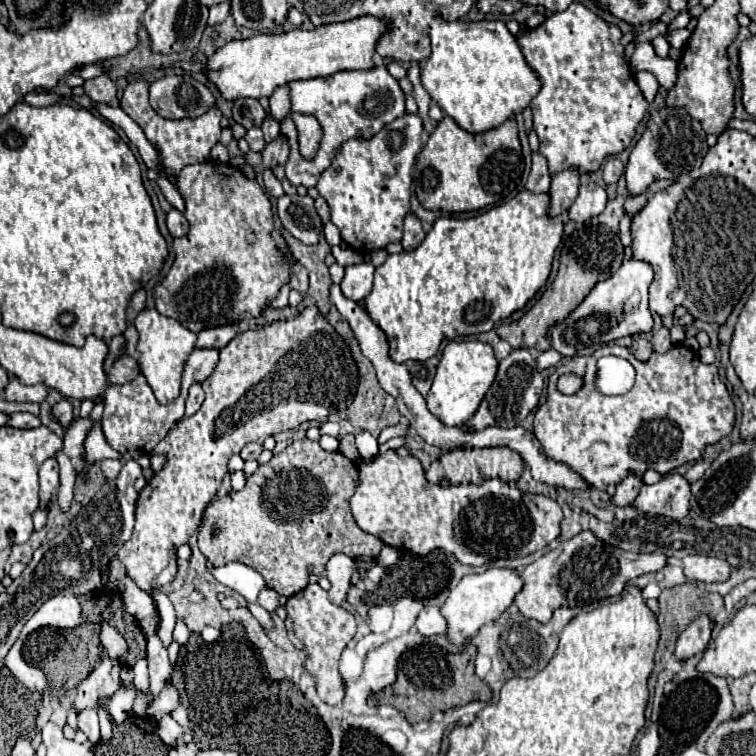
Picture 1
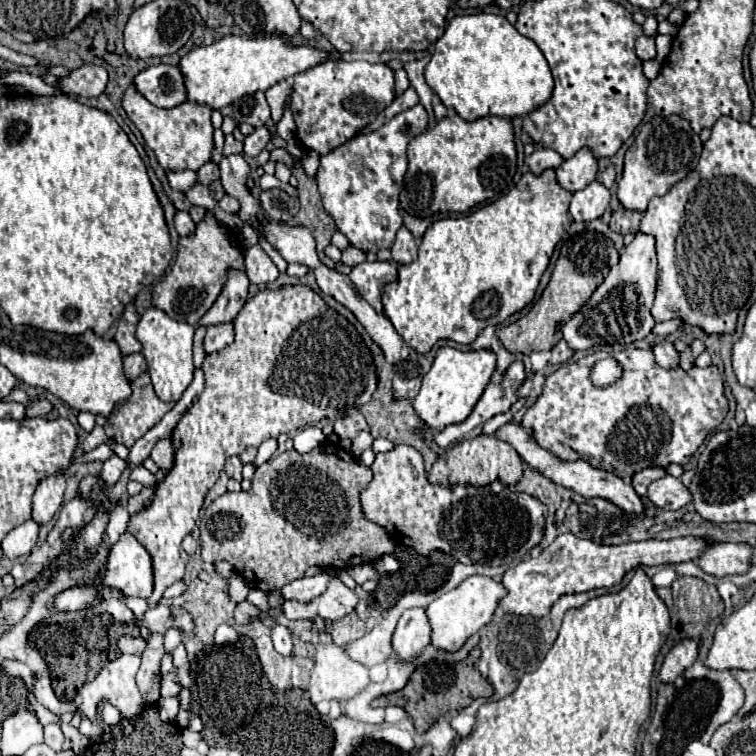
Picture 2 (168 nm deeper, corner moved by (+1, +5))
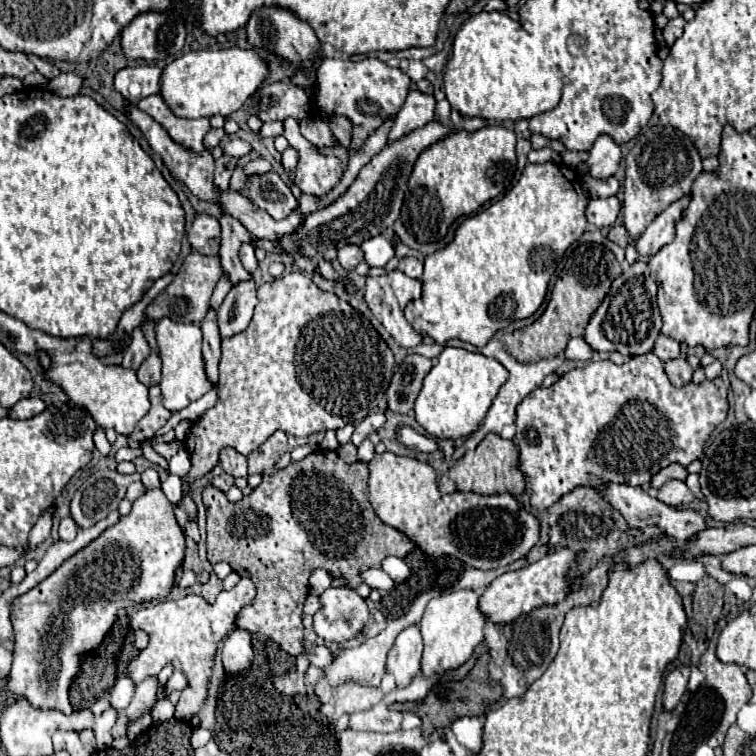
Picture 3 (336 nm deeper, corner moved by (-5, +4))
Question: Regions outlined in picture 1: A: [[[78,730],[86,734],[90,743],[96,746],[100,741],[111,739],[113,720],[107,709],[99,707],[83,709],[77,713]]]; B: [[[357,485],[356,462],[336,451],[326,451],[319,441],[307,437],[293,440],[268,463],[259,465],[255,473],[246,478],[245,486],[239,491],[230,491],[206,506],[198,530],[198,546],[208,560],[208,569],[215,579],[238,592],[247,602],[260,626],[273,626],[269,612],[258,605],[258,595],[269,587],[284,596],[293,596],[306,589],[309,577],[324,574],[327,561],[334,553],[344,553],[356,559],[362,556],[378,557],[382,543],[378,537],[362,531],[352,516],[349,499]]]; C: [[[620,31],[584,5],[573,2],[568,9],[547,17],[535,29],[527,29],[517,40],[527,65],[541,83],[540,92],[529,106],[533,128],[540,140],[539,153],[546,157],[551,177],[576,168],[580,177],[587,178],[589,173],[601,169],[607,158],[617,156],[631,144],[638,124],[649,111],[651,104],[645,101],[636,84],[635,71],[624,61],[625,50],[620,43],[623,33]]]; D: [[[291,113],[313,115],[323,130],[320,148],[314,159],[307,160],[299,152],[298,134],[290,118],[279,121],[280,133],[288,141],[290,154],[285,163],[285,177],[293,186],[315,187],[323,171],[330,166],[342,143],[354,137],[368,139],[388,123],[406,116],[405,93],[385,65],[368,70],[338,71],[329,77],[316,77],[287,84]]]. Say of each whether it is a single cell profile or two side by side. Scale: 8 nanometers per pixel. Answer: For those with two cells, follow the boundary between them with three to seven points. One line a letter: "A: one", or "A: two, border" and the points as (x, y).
A: two, border (96, 709), (98, 725), (100, 740)
B: two, border (209, 564), (221, 565), (231, 561), (241, 562), (252, 568), (267, 585)
C: one
D: one

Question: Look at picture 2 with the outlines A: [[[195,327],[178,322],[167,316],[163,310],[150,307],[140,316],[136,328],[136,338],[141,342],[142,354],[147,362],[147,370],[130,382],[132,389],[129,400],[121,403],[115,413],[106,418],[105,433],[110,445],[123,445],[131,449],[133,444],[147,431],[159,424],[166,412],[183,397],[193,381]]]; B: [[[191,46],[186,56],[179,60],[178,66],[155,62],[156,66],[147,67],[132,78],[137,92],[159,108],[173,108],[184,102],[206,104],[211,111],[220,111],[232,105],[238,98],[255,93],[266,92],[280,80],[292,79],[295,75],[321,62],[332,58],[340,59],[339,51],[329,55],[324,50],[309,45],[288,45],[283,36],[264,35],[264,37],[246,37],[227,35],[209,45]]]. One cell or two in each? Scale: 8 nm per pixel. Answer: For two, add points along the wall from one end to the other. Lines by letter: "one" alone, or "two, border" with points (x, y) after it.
A: two, border (147, 371), (153, 392), (163, 401), (174, 403)
B: two, border (178, 66), (183, 76), (186, 101)

